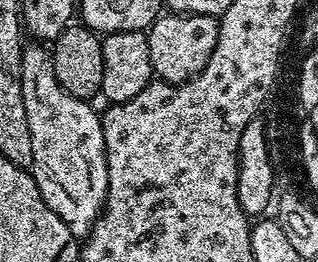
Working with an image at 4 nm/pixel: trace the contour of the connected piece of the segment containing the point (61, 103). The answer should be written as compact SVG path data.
M43 45L24 46L19 56L19 72L21 73L21 97L25 101L25 121L29 121L29 137L33 141L33 157L30 172L35 179L37 189L41 189L41 197L65 225L69 225L72 236L83 237L92 225L99 220L100 213L107 200L107 154L105 153L105 137L100 112L94 111L88 100L73 97L57 81L53 73L53 61L50 50Z

